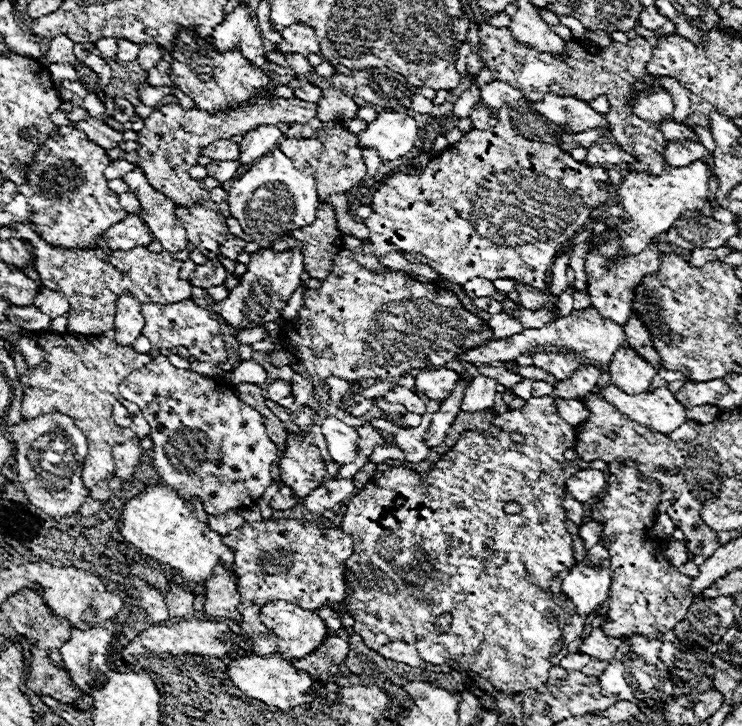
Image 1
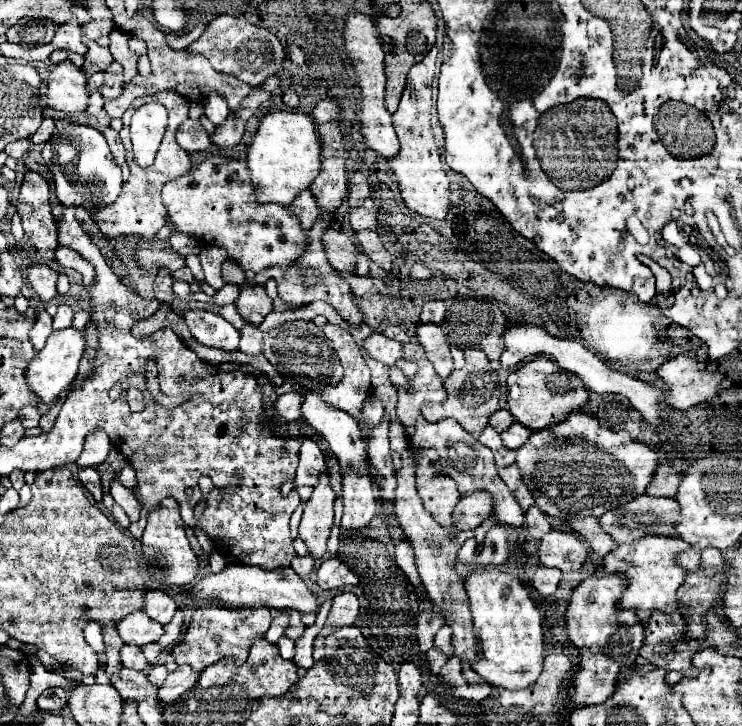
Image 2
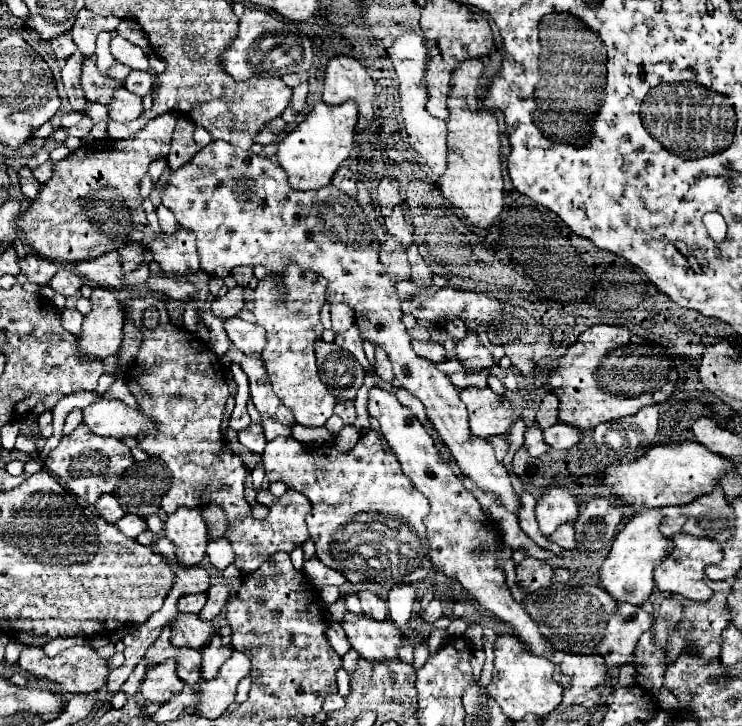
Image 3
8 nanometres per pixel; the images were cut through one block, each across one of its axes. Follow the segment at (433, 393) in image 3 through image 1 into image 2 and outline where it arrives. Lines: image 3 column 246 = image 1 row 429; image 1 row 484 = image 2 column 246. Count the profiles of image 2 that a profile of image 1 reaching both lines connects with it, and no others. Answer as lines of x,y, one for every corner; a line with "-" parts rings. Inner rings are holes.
212,156
212,158
204,160
200,166
196,166
190,174
168,182
162,190
162,200
164,200
168,216
178,232
194,236
204,244
224,246
230,254
230,260
234,260
242,270
260,272
270,266
280,266
286,272
286,268
290,268
290,264
296,262
296,258
302,256
302,252
306,250
308,232
300,228
300,222
294,214
286,212
288,208
284,208
280,204
256,202
254,186
250,182
250,174
248,174
244,160

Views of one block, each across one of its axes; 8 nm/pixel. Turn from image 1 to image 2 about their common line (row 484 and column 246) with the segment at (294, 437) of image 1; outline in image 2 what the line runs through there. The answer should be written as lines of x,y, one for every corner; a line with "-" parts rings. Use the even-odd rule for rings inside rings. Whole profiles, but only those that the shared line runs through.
244,286
236,300
236,308
246,322
258,326
266,318
266,314
272,312
274,302
266,294
264,286

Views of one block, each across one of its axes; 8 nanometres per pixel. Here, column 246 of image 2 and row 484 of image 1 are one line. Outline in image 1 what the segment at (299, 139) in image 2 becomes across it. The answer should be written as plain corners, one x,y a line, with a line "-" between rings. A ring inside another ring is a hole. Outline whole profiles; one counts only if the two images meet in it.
158,482
146,486
138,496
124,502
120,532
146,556
170,566
182,578
204,582
210,578
218,562
228,562
228,566
234,564
232,550
228,550
220,534
208,528
206,516
208,514
204,512
204,504
200,502
200,498
194,498
194,502
184,500
176,494
176,490

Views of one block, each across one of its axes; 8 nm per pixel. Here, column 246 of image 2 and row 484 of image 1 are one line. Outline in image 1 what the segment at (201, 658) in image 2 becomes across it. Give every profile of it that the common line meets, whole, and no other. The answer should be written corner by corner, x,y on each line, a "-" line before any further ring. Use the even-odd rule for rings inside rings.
612,462
608,470
610,492
606,492
602,500
592,506
592,520
604,524
602,540
610,554
604,566
610,568
612,576
610,620
602,624
602,632
612,638
620,638
630,632
662,638
666,630
672,630
686,616
690,604
694,602
688,596
692,578
682,576
678,568
670,566
664,556
664,540
654,534
654,506
660,502
660,488
654,482
640,478
634,462

